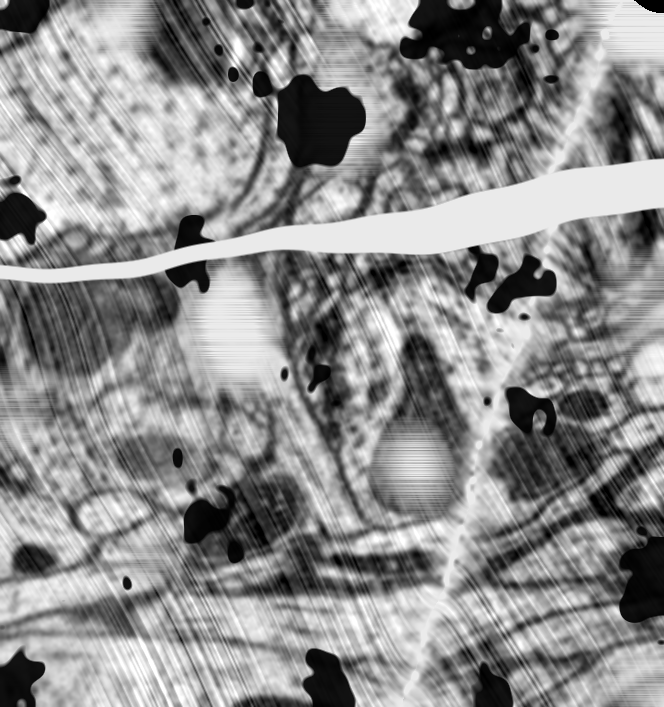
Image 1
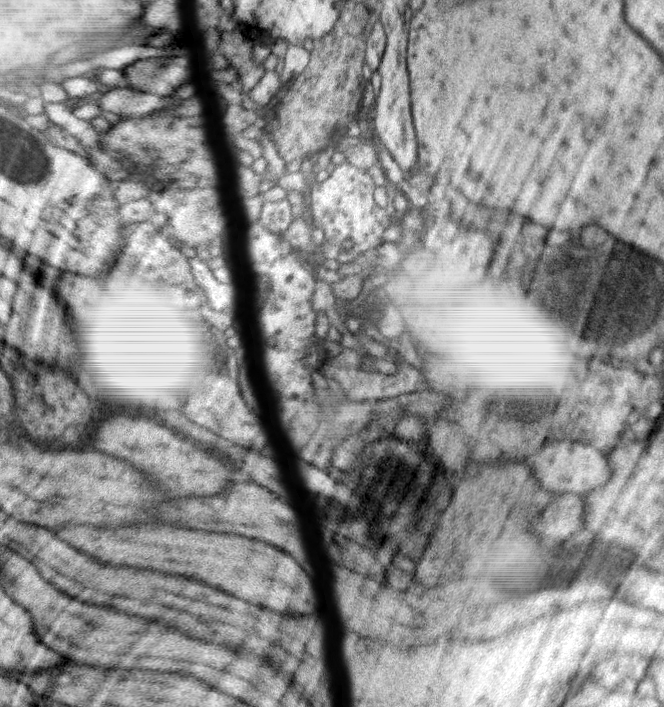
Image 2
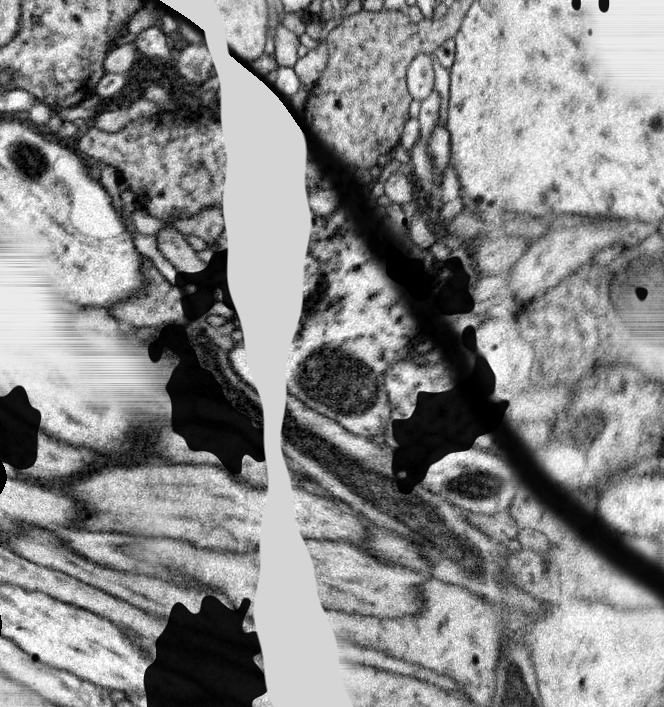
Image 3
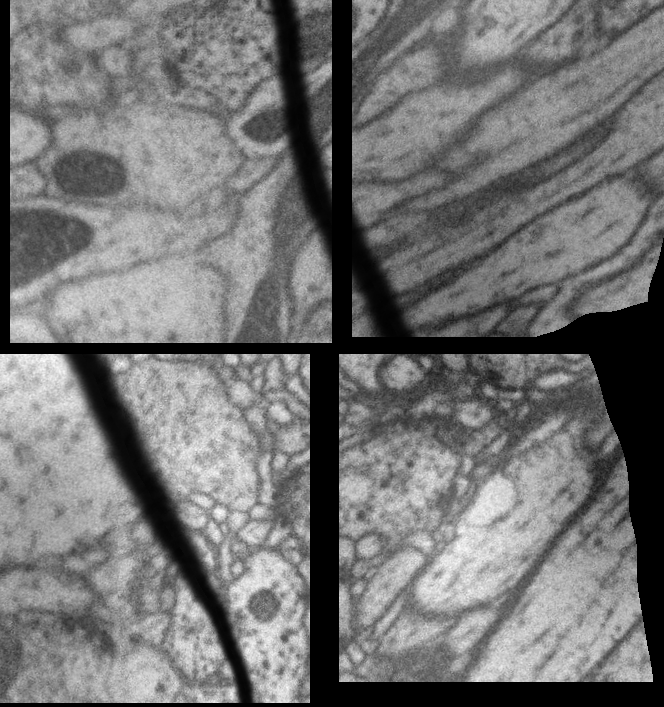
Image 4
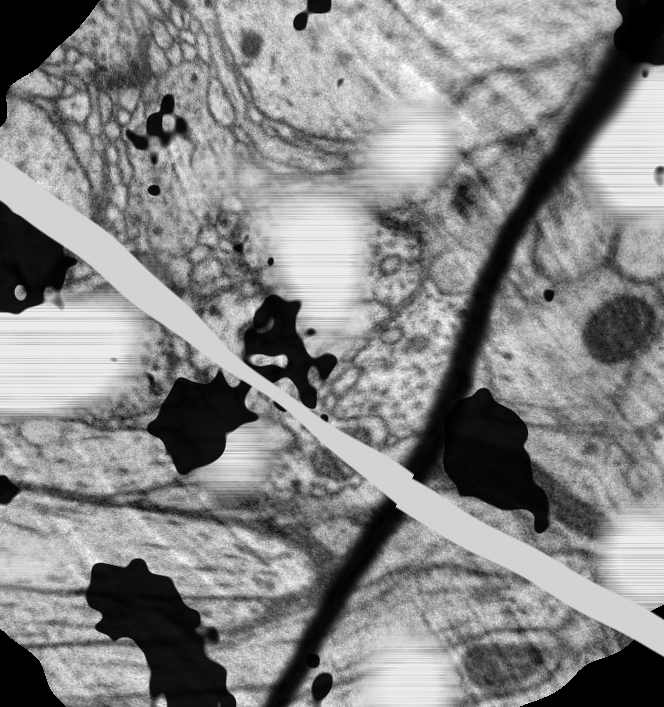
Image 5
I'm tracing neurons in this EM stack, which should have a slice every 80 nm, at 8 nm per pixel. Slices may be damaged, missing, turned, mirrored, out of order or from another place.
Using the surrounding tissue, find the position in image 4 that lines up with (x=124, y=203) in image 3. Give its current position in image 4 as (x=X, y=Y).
(x=459, y=498)

